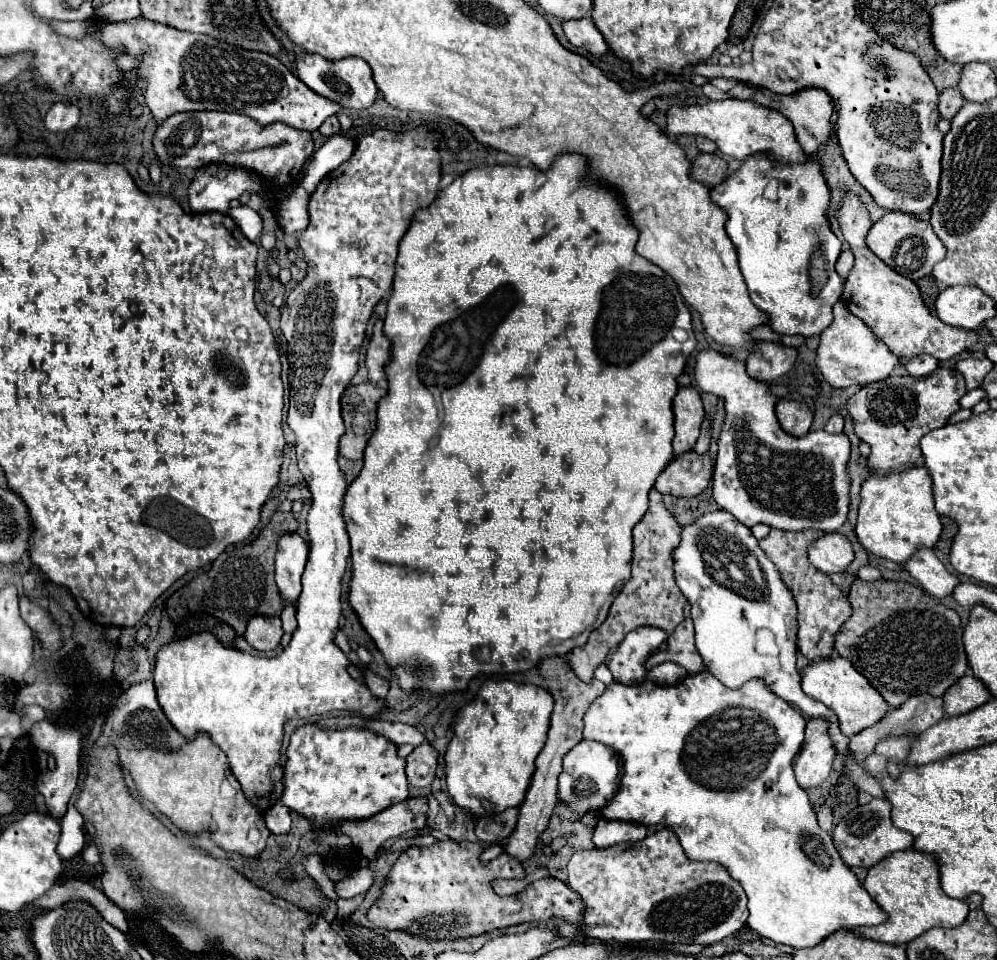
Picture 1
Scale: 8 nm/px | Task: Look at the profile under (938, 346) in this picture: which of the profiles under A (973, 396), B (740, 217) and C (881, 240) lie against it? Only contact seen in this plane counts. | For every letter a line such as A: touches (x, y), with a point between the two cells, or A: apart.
A: apart
B: touches (842, 289)
C: touches (883, 261)

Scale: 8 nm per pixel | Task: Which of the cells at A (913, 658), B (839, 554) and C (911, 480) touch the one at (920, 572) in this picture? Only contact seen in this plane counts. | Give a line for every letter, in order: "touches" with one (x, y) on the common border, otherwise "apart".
A: touches (926, 592)
B: apart
C: touches (916, 552)

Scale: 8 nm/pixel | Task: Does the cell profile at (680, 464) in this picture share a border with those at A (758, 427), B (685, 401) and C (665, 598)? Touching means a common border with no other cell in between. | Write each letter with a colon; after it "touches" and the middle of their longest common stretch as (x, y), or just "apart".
A: touches (712, 471)
B: touches (683, 453)
C: touches (657, 490)

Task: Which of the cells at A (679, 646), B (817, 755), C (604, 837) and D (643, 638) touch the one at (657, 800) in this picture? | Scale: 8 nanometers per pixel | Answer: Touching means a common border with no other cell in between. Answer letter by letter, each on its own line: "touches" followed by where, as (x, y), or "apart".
A: touches (696, 673)
B: touches (796, 756)
C: touches (624, 820)
D: touches (629, 684)

